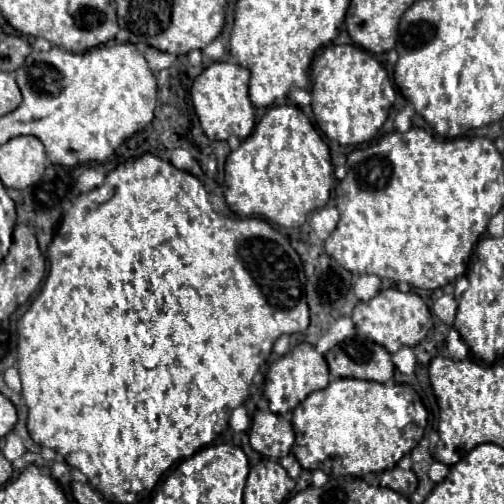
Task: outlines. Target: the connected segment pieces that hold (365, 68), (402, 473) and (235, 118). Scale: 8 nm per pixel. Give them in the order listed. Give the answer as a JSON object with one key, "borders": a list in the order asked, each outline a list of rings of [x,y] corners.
{"borders":[[[[331,44],[325,46],[313,60],[311,96],[315,122],[321,132],[329,140],[337,140],[347,146],[369,142],[379,132],[393,106],[395,88],[387,70],[367,50],[353,44]]],[[[395,466],[380,475],[380,484],[403,496],[411,496],[417,490],[417,476],[413,474],[413,470],[401,470],[399,466]]],[[[213,62],[193,82],[191,100],[201,128],[211,140],[227,140],[229,132],[245,140],[255,128],[255,108],[249,100],[249,70],[233,62]]]]}

